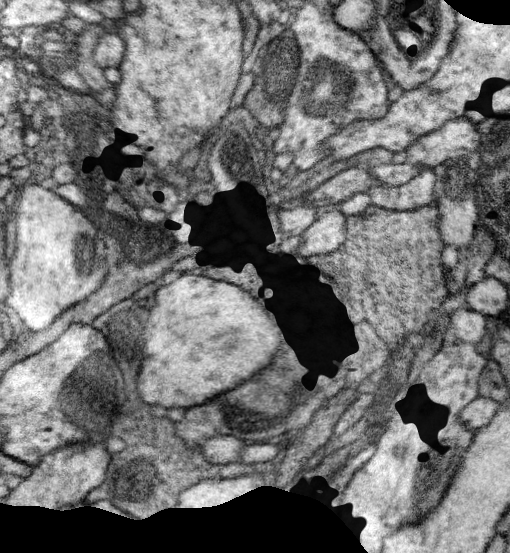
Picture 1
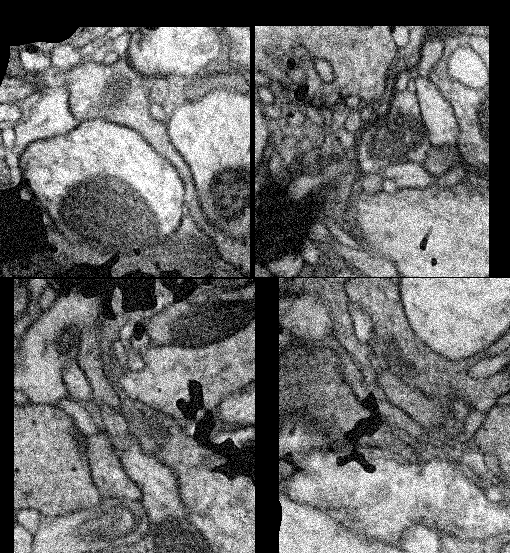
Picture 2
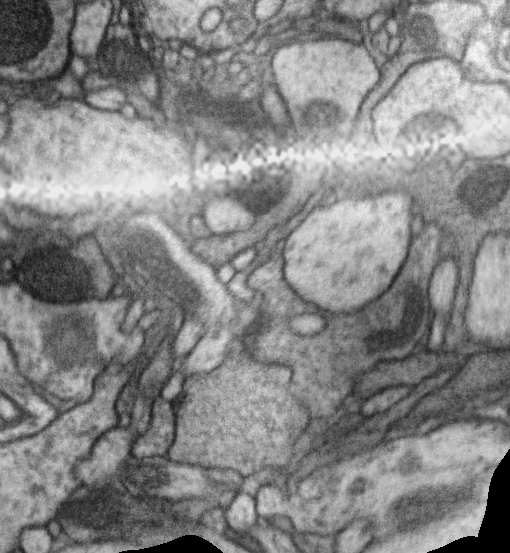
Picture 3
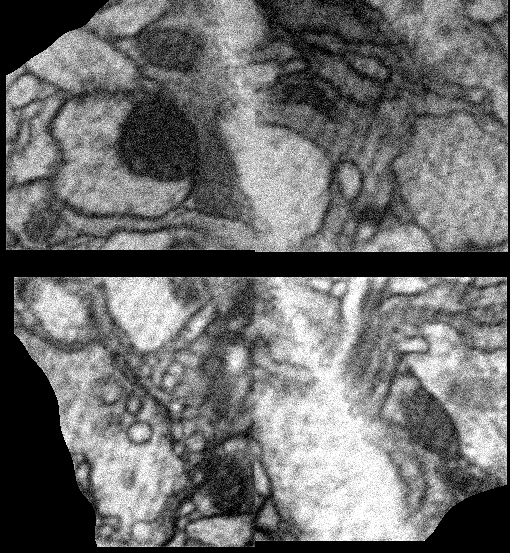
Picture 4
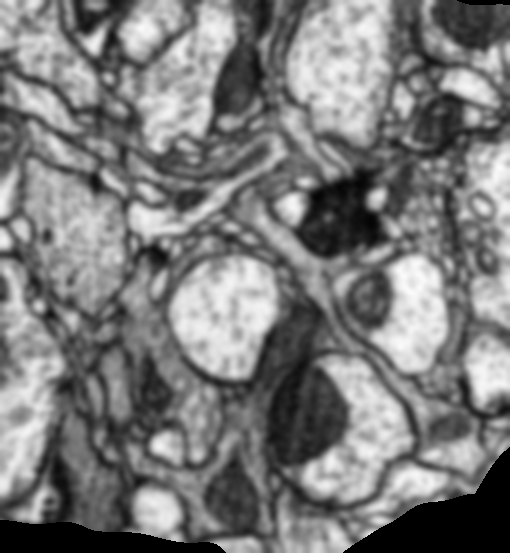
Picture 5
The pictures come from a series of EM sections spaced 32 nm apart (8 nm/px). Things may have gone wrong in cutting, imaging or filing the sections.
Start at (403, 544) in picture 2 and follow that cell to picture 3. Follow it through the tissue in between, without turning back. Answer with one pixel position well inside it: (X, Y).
(354, 539)

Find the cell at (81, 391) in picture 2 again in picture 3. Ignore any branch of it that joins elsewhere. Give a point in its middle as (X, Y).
(189, 333)

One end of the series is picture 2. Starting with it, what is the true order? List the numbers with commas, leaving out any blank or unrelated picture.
2, 5, 4, 3, 1

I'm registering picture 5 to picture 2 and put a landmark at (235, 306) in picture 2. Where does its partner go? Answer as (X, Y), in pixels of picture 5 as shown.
(253, 59)

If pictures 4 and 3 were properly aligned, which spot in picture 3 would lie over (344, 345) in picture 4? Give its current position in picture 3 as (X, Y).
(174, 248)

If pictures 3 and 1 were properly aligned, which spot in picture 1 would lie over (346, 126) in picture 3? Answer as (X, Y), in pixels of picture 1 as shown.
(90, 288)

